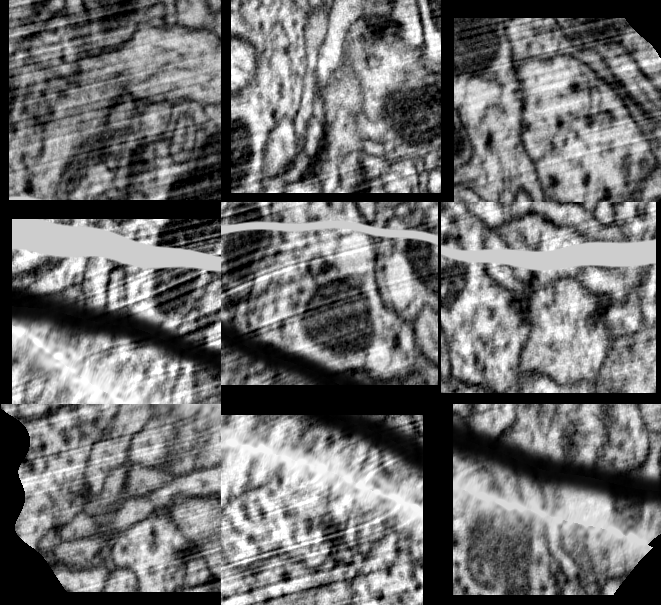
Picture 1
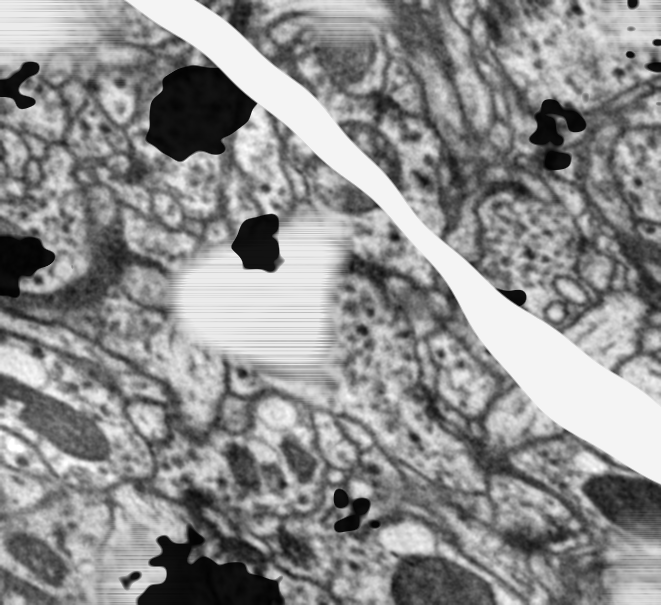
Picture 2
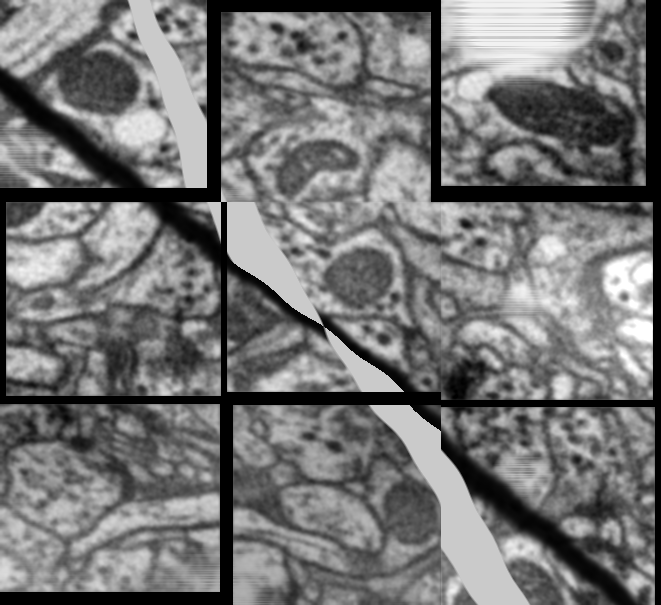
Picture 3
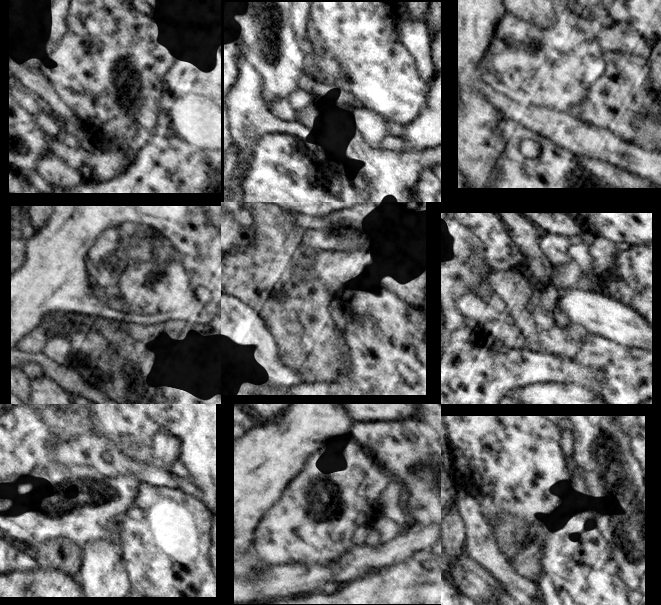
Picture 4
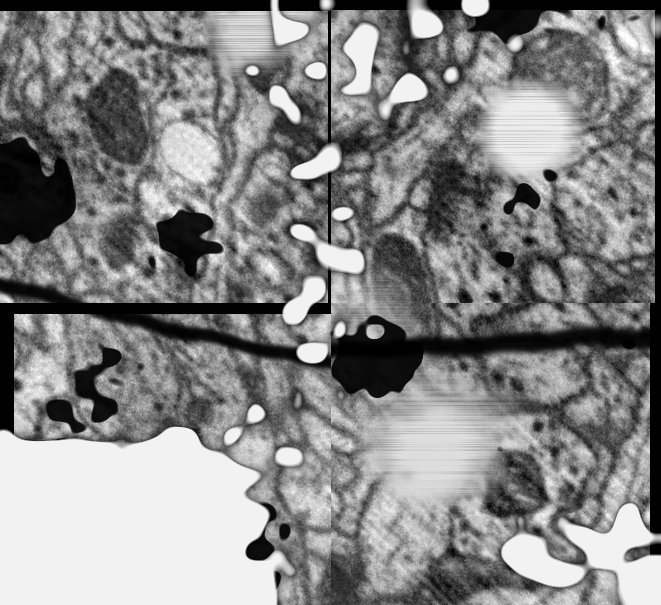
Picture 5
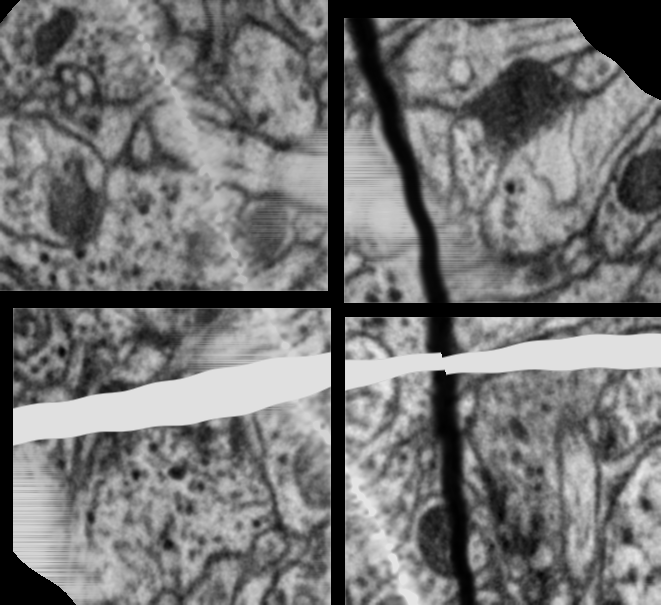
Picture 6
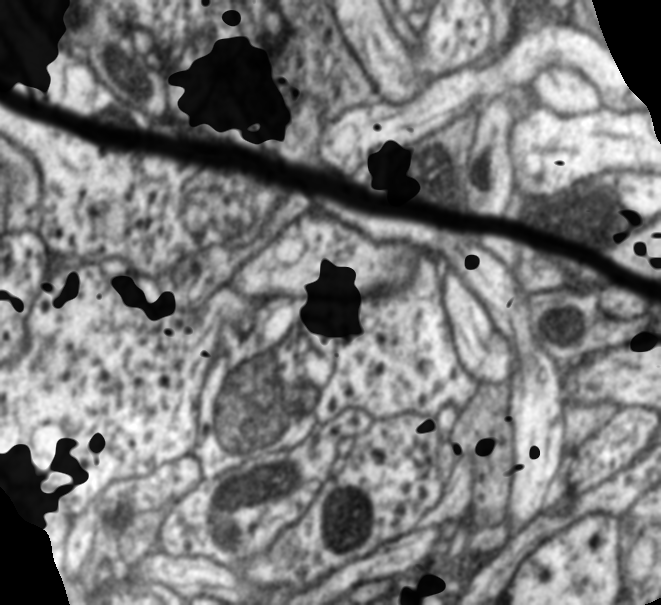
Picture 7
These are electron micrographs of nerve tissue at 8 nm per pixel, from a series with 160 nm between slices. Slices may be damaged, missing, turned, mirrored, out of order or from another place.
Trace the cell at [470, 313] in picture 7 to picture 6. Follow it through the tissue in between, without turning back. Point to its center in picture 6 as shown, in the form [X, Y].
[483, 325]

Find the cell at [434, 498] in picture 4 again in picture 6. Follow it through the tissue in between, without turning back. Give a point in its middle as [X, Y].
[83, 10]

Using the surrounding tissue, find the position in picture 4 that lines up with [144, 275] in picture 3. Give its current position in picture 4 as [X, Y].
[504, 375]

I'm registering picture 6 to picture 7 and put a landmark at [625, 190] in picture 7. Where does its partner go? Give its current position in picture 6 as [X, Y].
[560, 76]

